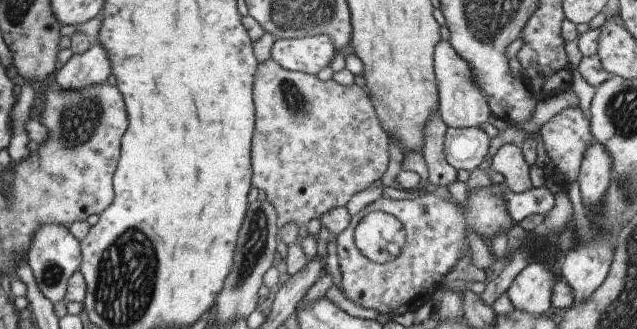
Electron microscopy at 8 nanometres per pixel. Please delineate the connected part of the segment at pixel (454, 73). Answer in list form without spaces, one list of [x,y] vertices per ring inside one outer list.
[[[440,41],[434,46],[433,74],[437,89],[437,111],[447,127],[467,128],[486,123],[490,111],[485,93],[473,82],[473,71],[469,65],[459,58],[448,42]]]

